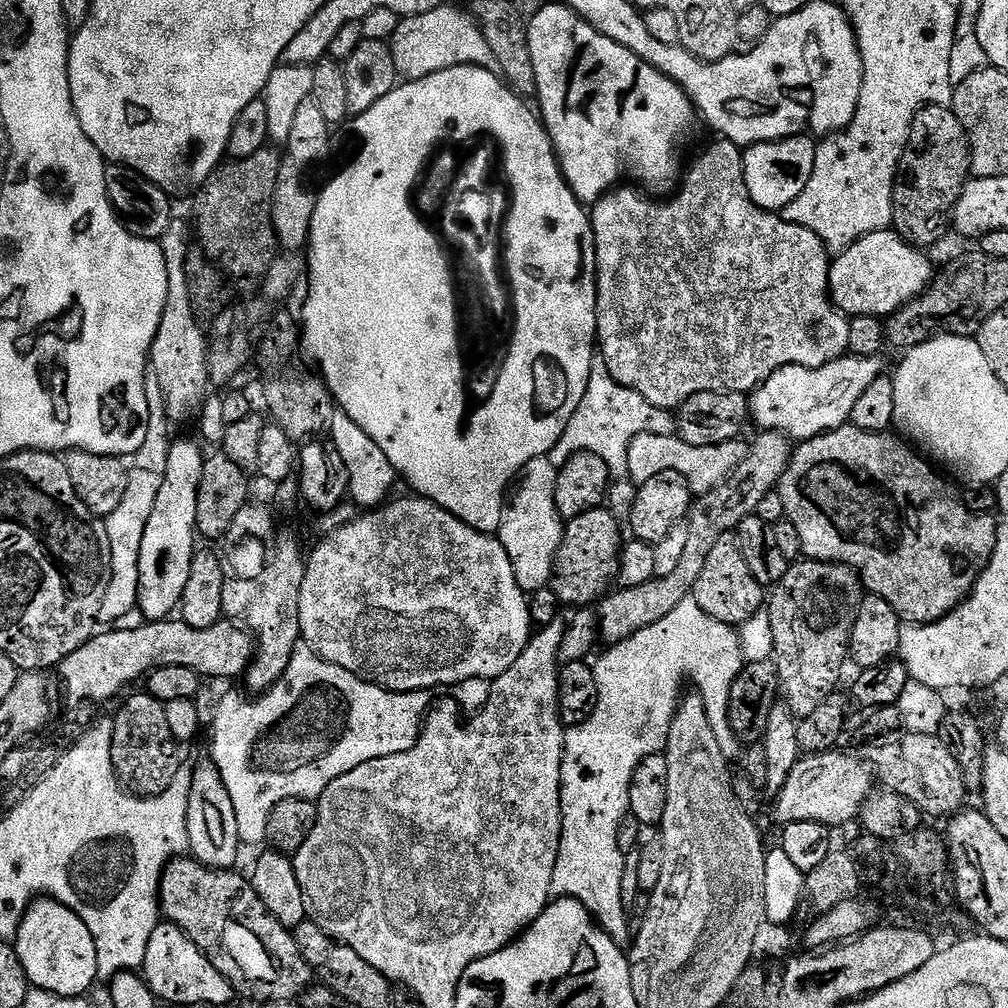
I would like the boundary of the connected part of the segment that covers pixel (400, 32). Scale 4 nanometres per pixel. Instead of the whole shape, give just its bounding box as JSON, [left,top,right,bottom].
[390,6,500,81]

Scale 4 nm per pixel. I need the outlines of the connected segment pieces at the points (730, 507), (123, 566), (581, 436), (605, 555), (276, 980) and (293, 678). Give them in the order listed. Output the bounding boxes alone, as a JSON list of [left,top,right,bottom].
[[598,431,793,646],[99,470,160,626],[547,354,676,481],[550,506,620,606],[160,858,314,1006],[210,642,426,845]]

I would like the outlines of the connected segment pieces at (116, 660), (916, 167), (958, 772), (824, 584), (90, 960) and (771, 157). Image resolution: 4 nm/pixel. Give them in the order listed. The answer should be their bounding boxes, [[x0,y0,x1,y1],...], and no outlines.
[[58,618,254,702],[892,106,972,250],[866,731,966,818],[766,558,866,718],[14,900,101,996],[743,136,817,213]]

